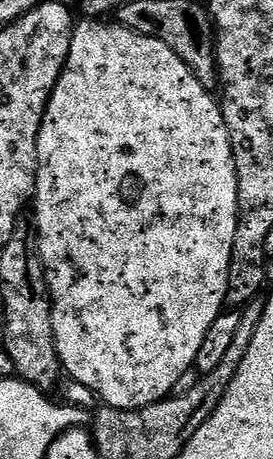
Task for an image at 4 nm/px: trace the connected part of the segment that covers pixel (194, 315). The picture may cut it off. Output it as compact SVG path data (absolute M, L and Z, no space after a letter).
M120 25L112 26L78 26L74 30L61 80L49 98L37 142L35 239L41 242L39 254L45 267L45 280L49 282L48 296L53 300L53 332L64 374L94 391L104 406L134 411L172 396L179 377L195 366L207 329L211 329L226 310L229 270L237 236L237 170L221 104L209 96L212 95L210 88L202 85L163 41Z

